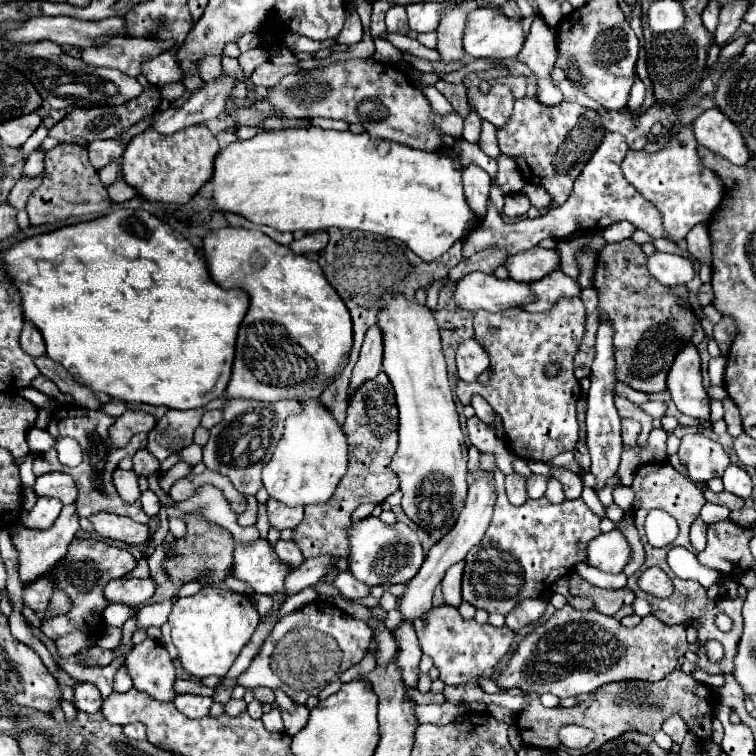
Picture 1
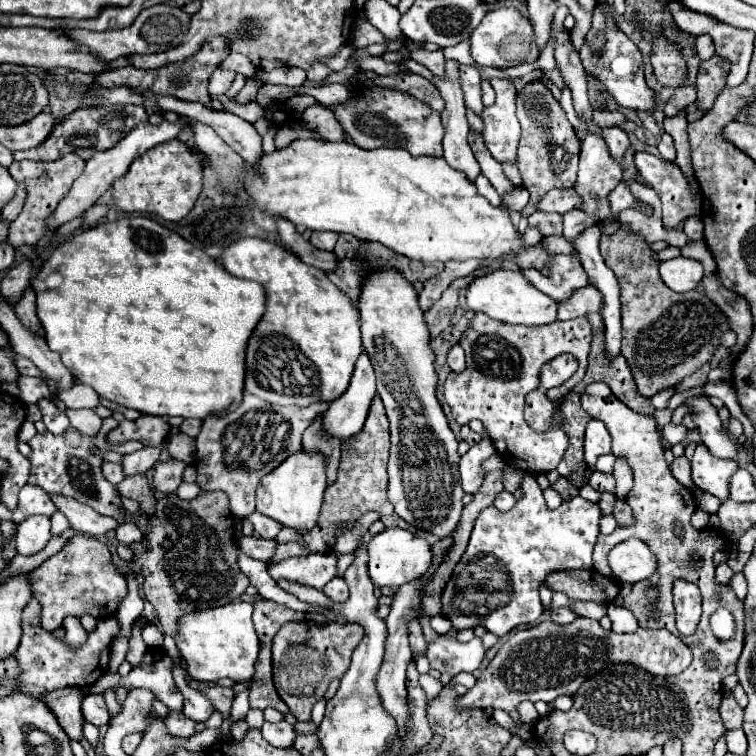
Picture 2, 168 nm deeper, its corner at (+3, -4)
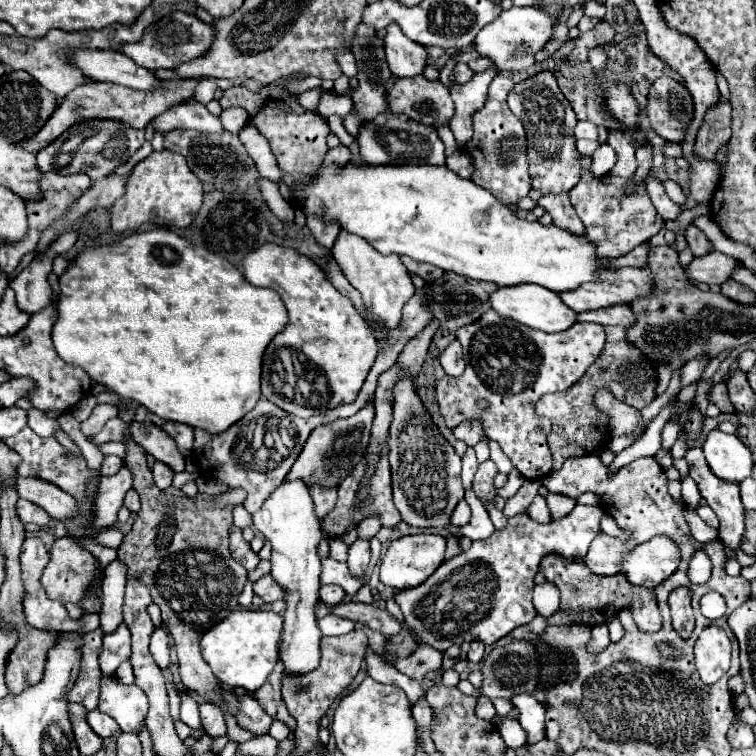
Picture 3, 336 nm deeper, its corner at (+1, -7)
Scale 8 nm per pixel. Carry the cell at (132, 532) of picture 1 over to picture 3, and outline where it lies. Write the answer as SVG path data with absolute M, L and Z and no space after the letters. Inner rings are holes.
M16 476L16 492L18 498L38 504L56 520L68 520L78 512L76 500L70 494L40 478Z

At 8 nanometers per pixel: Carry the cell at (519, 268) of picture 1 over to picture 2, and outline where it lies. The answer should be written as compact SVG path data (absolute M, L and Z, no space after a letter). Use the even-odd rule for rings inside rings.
M552 255L548 261L548 271L550 271L550 275L544 275L542 271L538 273L532 267L532 269L522 269L522 275L536 289L546 293L554 301L564 301L570 297L570 293L574 289L588 285L588 277L586 277L582 265L570 255Z

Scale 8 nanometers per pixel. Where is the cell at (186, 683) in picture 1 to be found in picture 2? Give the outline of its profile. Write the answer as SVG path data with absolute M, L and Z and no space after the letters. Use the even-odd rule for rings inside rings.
M214 685L214 687L202 689L202 693L212 701L212 705L214 705L218 711L222 711L224 717L228 717L230 707L232 707L232 701L234 701L234 691L232 691L232 689L224 689L224 687Z

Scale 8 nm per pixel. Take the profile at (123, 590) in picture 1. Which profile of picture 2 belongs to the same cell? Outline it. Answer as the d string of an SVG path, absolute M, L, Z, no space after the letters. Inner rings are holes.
M74 535L60 553L52 555L38 569L34 569L32 589L34 597L42 605L40 623L46 631L58 629L68 615L82 617L88 613L96 619L112 617L128 595L126 577L116 573L108 547L102 541L86 535Z

